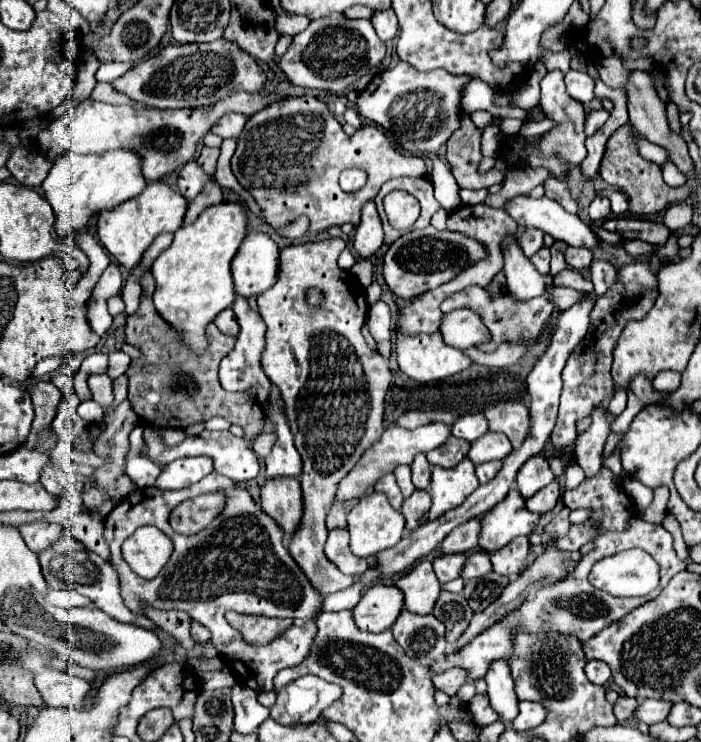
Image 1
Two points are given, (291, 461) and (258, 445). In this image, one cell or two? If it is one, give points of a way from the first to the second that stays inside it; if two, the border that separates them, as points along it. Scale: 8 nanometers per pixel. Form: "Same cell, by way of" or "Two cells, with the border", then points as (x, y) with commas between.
Two cells, with the border (262, 461), (267, 456), (269, 456), (271, 450), (273, 449), (273, 446), (275, 445), (276, 434), (274, 431)

